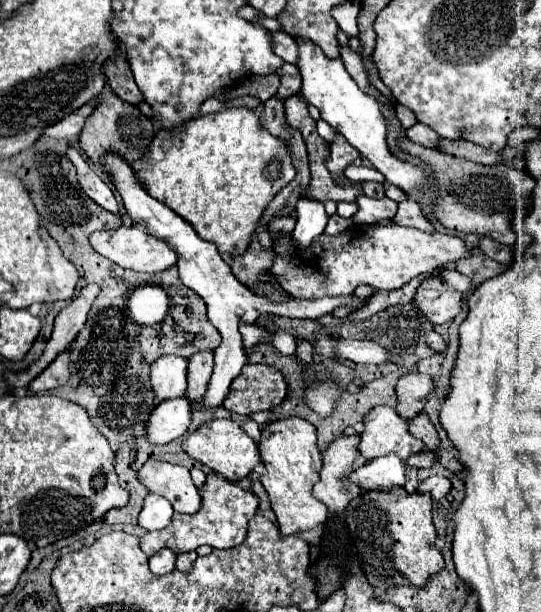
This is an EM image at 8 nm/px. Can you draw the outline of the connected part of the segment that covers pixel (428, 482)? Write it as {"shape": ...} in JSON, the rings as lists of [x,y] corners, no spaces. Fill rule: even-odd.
{"shape":[[[430,476],[430,478],[426,478],[426,480],[420,482],[420,486],[418,486],[416,492],[418,494],[428,492],[434,500],[442,500],[450,492],[450,488],[452,488],[452,484],[450,484],[448,478],[444,478],[444,476]]]}

